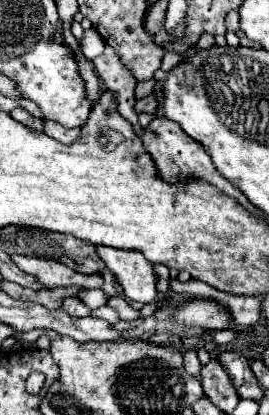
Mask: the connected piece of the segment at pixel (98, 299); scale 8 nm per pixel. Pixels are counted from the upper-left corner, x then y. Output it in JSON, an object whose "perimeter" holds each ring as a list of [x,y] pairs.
{"perimeter":[[[83,289],[83,291],[79,291],[75,297],[77,297],[81,303],[85,303],[91,311],[107,305],[107,299],[109,299],[101,289]]]}

